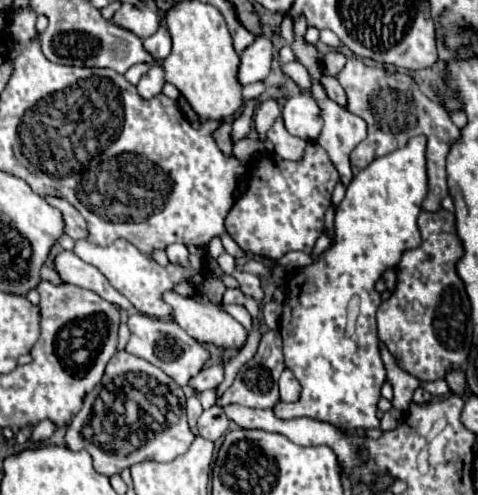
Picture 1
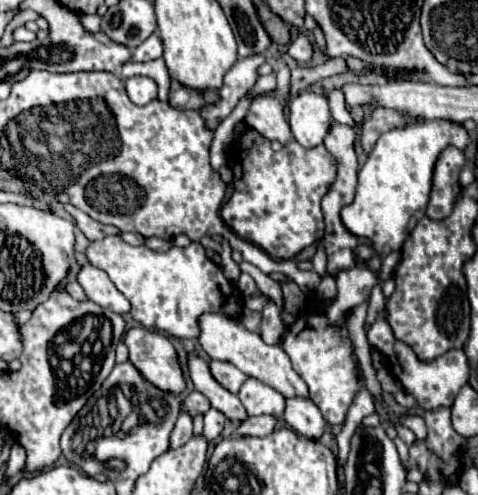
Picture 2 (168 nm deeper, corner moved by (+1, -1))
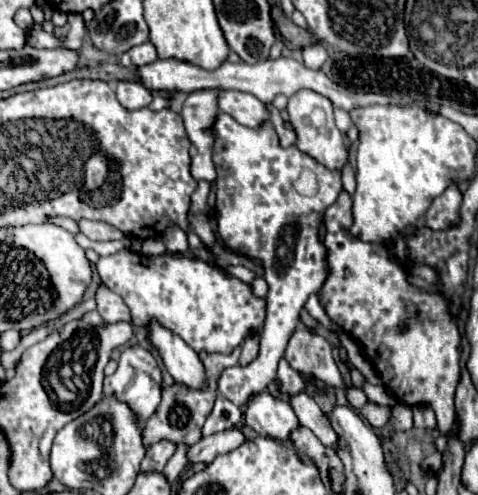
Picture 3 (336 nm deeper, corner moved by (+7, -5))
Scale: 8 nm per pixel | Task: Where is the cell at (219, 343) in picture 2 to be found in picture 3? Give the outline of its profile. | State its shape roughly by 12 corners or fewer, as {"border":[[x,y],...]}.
{"border":[[306,393],[288,403],[300,419],[334,451],[340,449],[328,417]]}

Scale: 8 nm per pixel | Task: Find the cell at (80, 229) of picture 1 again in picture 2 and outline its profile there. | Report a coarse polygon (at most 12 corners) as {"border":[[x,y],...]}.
{"border":[[70,203],[64,209],[74,217],[76,227],[90,239],[104,239],[120,233],[94,221]]}

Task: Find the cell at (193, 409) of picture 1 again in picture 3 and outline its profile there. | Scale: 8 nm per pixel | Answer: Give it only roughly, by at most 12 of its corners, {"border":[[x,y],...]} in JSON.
{"border":[[172,443],[148,447],[140,473],[160,473],[174,455]]}

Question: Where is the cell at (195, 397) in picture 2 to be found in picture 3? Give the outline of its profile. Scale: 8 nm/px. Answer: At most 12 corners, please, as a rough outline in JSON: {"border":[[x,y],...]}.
{"border":[[232,355],[204,359],[207,381],[200,389],[174,383],[146,421],[142,441],[194,445],[212,411],[217,381],[238,365]]}

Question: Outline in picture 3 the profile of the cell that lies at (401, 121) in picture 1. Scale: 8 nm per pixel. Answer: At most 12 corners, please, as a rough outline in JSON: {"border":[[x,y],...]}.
{"border":[[456,185],[432,201],[426,213],[430,229],[460,223],[462,193]]}

